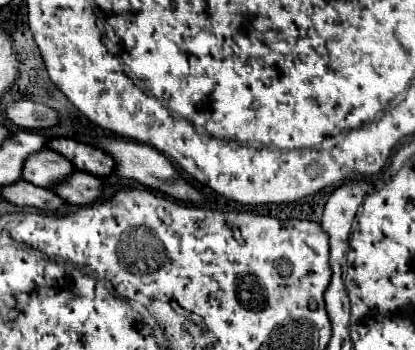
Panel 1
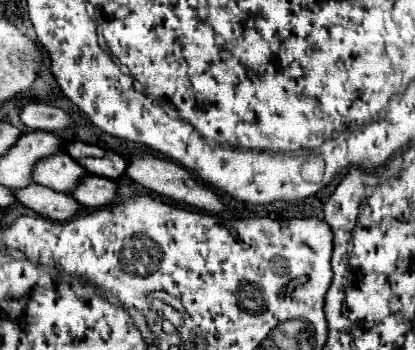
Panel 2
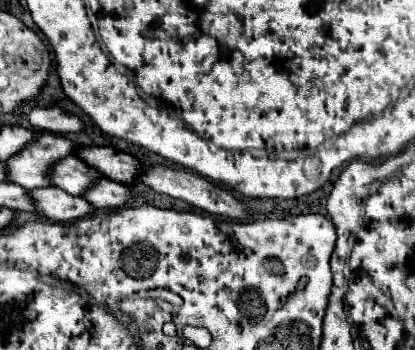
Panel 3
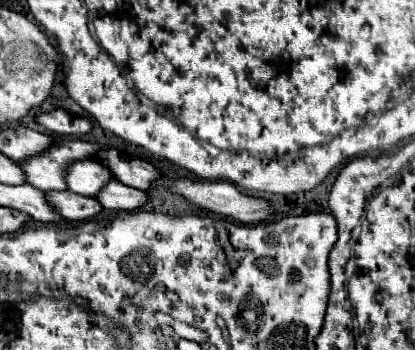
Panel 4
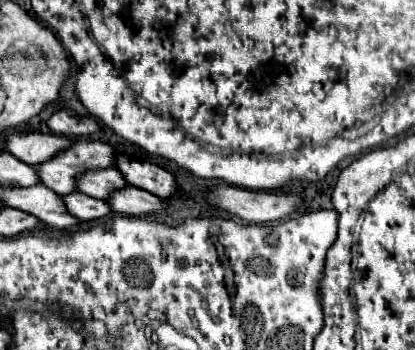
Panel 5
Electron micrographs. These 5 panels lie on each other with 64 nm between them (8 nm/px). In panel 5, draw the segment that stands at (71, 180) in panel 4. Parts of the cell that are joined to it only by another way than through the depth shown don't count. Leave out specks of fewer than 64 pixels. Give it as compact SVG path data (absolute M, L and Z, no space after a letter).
M106 168L106 172L84 172L84 176L80 176L80 184L76 186L78 192L84 192L92 198L108 200L112 192L126 188L128 182L122 172L118 172L118 168Z

